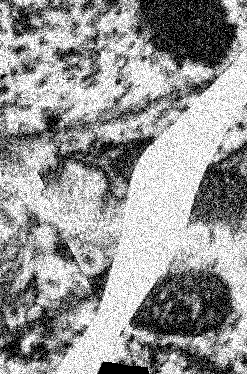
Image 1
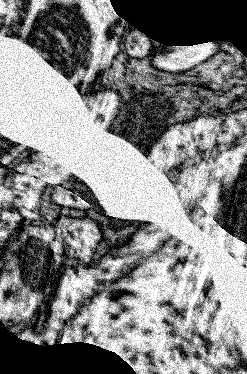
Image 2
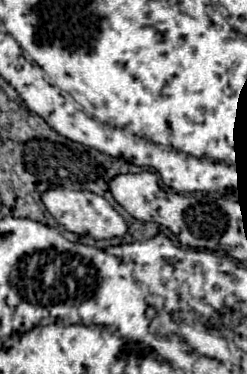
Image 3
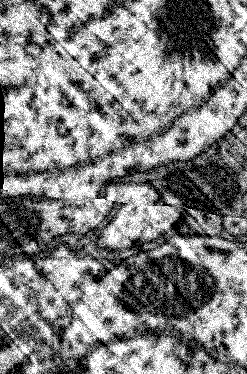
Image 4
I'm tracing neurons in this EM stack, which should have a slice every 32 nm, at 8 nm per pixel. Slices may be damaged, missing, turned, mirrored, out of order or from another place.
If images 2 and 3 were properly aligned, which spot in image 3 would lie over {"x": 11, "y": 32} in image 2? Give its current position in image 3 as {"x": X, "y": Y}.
{"x": 66, "y": 325}

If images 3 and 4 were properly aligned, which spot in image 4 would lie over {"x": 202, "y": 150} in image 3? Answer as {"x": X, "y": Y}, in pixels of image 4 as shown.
{"x": 58, "y": 161}

